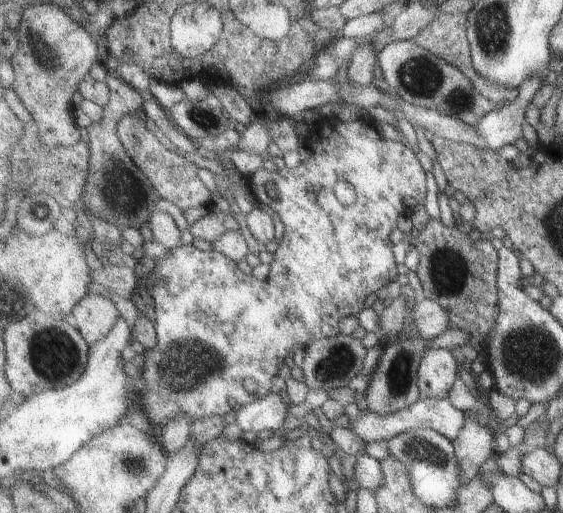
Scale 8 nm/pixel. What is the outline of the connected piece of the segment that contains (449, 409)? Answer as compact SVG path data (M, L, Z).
M420 398L416 403L403 410L391 413L387 416L381 416L379 413L374 413L369 410L369 407L361 412L362 416L351 421L352 429L364 438L364 441L385 441L396 437L410 428L430 428L438 433L444 434L444 437L455 439L461 434L465 426L466 415L465 411L457 409L450 403L448 398L444 399L424 399Z

